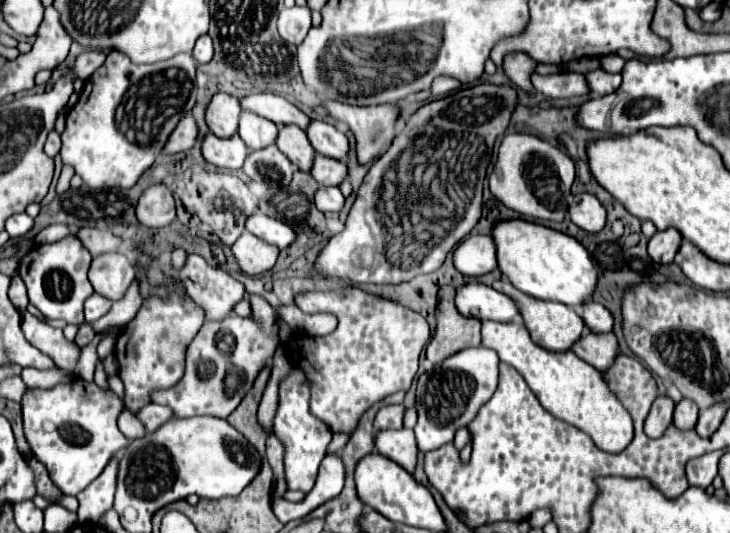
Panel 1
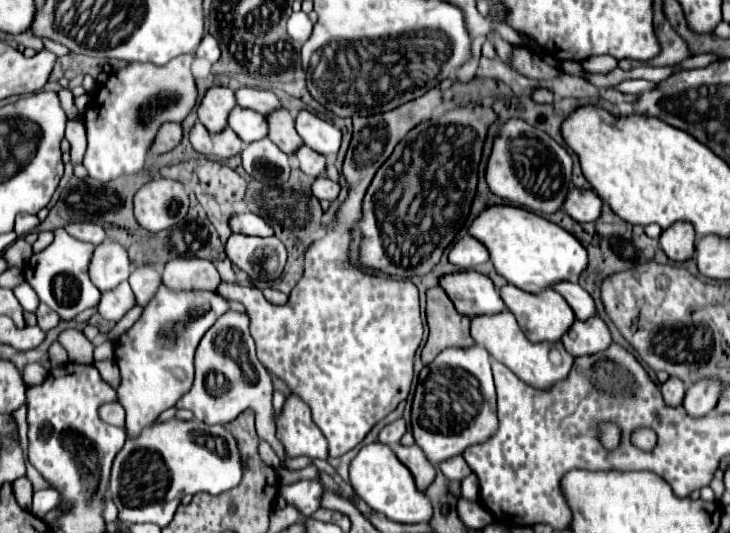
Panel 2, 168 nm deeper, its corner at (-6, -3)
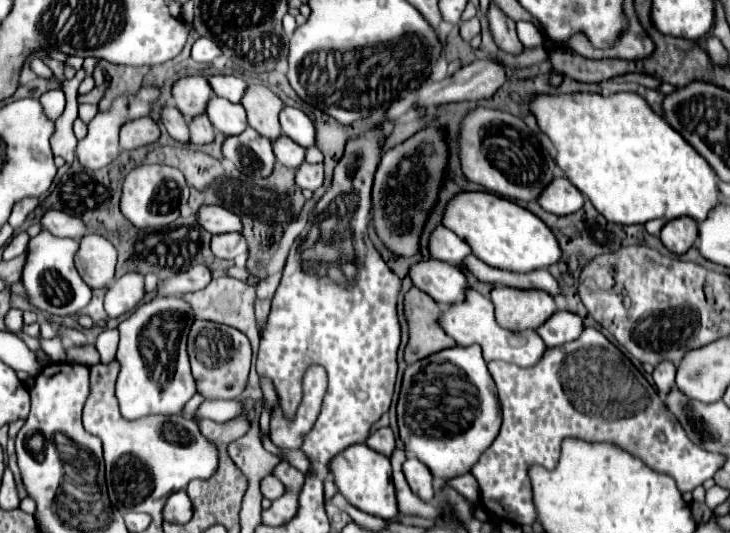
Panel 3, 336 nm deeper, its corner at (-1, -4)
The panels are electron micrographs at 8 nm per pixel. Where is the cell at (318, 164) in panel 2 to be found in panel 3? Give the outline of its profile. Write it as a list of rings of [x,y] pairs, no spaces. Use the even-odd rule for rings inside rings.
[[[285,134],[273,140],[273,152],[275,152],[275,158],[287,168],[297,168],[305,156],[305,150]]]

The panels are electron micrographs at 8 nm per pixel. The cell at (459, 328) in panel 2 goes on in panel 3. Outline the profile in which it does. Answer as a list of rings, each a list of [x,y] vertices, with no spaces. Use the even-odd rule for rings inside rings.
[[[413,286],[411,290],[405,292],[403,314],[409,326],[409,342],[405,346],[403,360],[407,364],[413,364],[423,356],[439,352],[443,348],[455,346],[455,340],[449,338],[435,322],[439,312],[441,310],[435,304],[435,300],[421,292],[419,288]]]

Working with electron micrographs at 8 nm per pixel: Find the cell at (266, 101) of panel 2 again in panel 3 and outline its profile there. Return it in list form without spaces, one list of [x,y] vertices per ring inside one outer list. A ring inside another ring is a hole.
[[[209,76],[207,78],[215,96],[221,96],[221,98],[227,98],[229,102],[239,102],[245,88],[247,88],[247,82],[239,76]]]

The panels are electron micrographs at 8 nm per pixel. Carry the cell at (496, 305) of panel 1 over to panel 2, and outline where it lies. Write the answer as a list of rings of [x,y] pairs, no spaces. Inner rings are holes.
[[[476,271],[444,275],[440,279],[440,285],[448,293],[460,315],[496,315],[506,309],[494,283],[486,275],[480,275]]]

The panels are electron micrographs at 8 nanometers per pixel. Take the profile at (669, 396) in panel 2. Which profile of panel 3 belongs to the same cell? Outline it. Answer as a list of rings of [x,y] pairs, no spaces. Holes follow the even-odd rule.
[[[663,360],[663,364],[657,364],[653,370],[655,386],[661,394],[667,394],[675,384],[675,366],[669,360]]]

